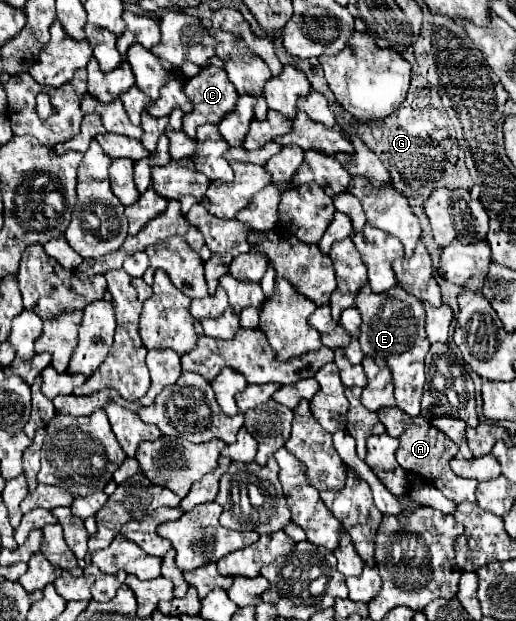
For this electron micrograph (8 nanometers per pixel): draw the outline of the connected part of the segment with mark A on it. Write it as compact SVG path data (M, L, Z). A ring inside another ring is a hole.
M380 407L376 413L378 413L380 421L384 423L386 433L392 435L392 437L396 437L400 441L400 447L396 451L396 461L400 463L402 469L406 469L410 473L416 473L416 475L420 475L424 479L430 479L428 483L436 485L454 503L462 503L462 501L476 503L474 491L476 491L478 483L476 481L466 481L466 479L462 479L462 477L458 477L458 475L452 473L448 461L452 457L456 457L458 447L444 433L440 433L432 425L428 425L426 419L402 413L402 409L398 409L398 407Z

